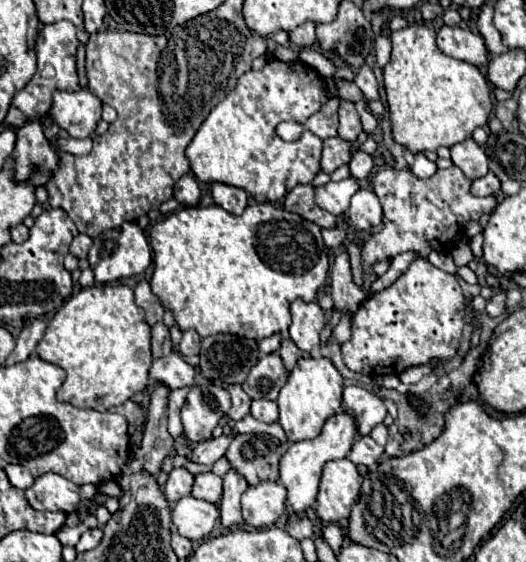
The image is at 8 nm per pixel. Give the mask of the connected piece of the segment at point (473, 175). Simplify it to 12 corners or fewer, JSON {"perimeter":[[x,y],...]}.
{"perimeter":[[473,139],[453,145],[451,159],[469,179],[489,171]]}

